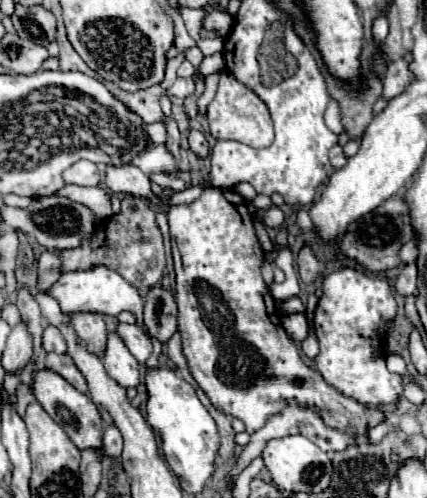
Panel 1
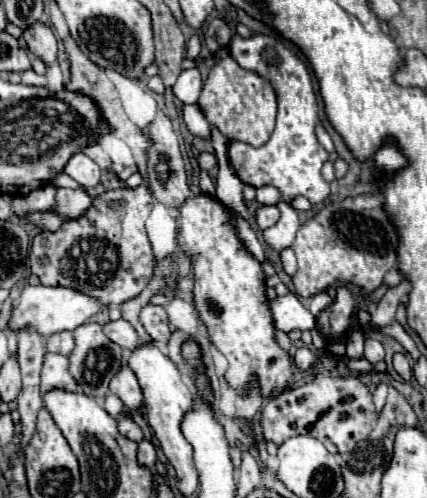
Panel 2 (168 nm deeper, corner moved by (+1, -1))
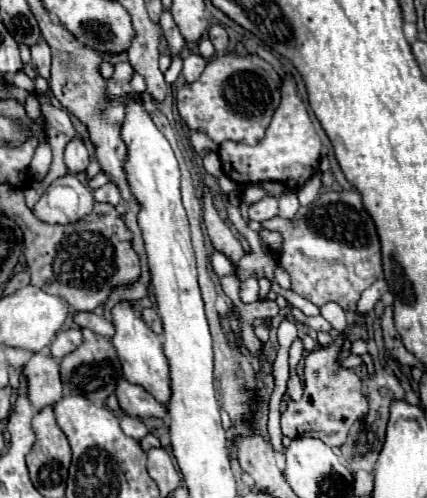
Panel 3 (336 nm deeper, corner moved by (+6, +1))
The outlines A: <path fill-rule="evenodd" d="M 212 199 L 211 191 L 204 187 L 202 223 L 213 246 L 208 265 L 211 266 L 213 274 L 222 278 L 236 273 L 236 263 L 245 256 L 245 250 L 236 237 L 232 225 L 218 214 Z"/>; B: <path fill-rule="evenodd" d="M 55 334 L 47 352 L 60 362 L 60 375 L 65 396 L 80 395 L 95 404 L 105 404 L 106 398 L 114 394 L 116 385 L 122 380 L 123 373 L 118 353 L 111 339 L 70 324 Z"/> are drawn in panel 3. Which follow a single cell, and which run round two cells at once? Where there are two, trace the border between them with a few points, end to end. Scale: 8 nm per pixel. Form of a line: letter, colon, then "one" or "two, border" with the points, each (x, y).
A: two, border (212, 249), (223, 252), (235, 263)
B: two, border (81, 328), (82, 339), (80, 343), (75, 349), (59, 360)

